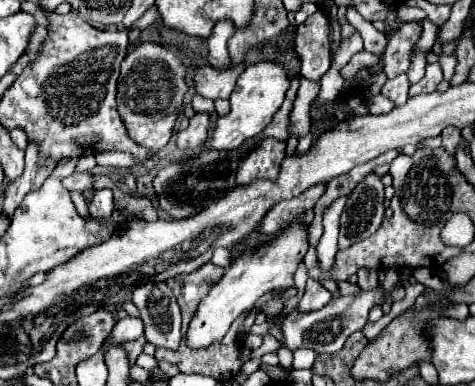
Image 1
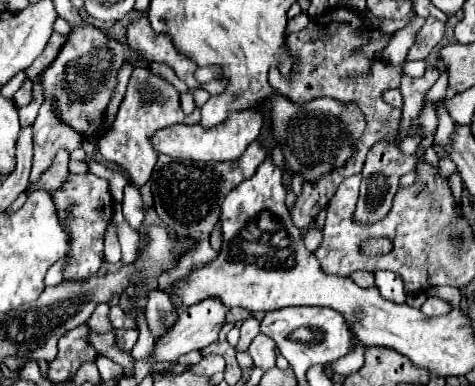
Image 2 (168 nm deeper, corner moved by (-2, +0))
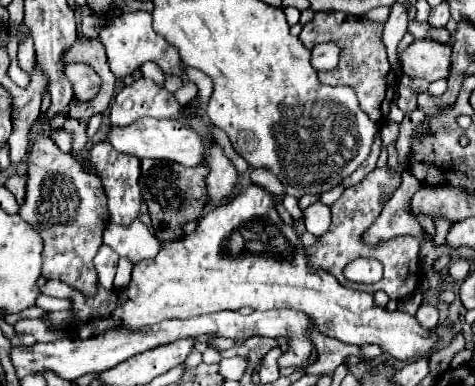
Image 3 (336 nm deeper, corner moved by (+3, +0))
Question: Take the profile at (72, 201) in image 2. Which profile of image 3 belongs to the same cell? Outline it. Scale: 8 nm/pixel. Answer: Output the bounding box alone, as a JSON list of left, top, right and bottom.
[19,134,109,296]

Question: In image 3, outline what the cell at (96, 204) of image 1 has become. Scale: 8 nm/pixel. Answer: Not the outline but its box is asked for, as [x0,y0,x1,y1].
[93,244,119,290]

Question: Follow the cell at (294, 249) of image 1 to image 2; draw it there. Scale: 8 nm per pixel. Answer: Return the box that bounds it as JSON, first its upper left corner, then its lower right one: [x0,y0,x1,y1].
[154,300,228,360]

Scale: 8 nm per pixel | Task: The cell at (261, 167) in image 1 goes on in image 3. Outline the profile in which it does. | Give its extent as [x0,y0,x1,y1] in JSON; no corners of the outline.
[41,184,437,360]

